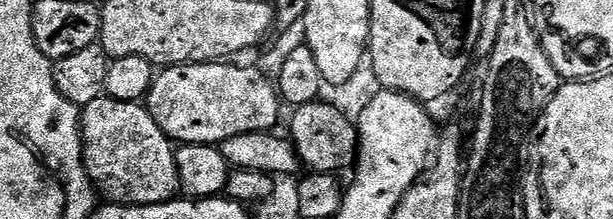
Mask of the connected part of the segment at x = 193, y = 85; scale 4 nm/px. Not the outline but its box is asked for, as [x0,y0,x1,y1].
[145,62,281,145]

